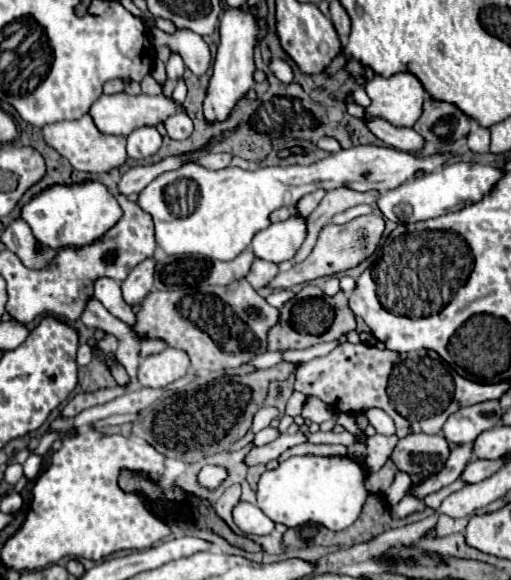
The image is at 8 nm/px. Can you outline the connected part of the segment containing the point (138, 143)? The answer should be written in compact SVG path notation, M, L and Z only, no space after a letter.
M143 126L141 130L133 130L127 136L127 154L129 158L141 160L155 154L161 146L161 134L153 126Z

